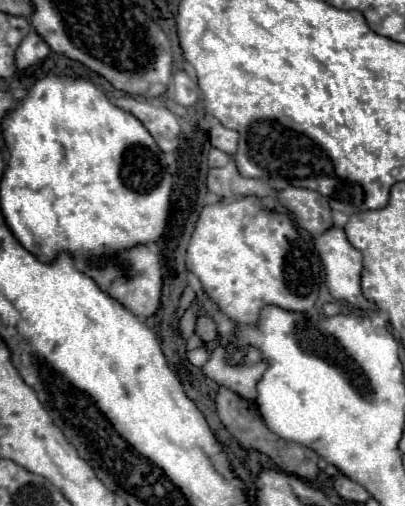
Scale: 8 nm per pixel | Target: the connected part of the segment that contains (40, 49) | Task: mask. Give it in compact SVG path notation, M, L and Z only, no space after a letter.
M30 32L16 50L16 68L26 70L28 66L32 66L32 64L40 62L42 58L46 58L48 52L50 52L48 44L36 32Z

